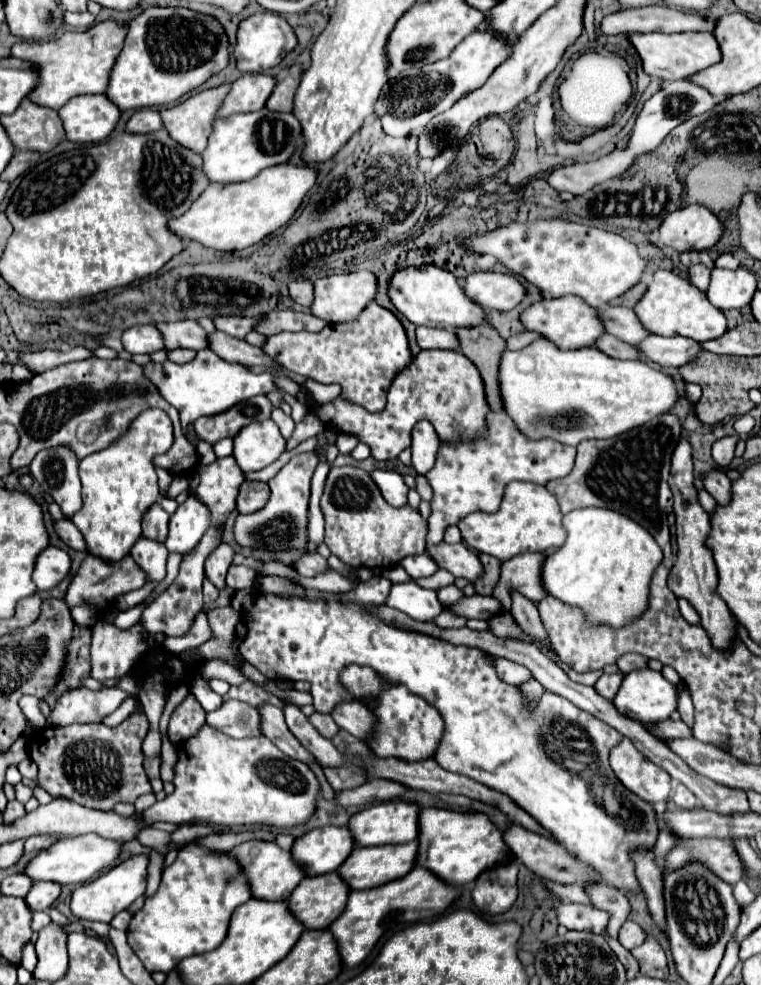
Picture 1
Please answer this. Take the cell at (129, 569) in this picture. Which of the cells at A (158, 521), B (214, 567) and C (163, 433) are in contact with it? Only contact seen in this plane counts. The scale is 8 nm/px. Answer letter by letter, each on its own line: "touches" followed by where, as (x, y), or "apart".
A: apart
B: apart
C: touches (108, 559)

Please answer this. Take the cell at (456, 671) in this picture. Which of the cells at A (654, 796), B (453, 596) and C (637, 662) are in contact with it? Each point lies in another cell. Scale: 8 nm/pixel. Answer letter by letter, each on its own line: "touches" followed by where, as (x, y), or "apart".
A: touches (622, 782)
B: apart
C: apart

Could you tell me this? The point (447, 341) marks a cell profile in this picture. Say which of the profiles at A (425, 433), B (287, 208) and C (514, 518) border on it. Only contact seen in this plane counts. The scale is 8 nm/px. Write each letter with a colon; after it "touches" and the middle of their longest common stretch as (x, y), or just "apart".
A: apart
B: apart
C: apart

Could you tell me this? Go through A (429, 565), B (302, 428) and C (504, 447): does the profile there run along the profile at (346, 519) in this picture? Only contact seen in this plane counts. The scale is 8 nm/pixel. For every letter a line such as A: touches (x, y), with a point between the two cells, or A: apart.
A: touches (411, 555)
B: apart
C: touches (426, 533)

